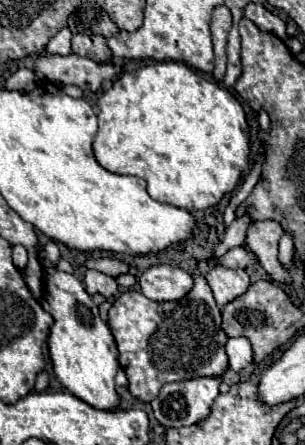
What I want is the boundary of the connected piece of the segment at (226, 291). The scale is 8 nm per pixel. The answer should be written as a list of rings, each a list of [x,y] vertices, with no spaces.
[[[224,265],[212,267],[212,271],[208,271],[206,279],[208,279],[214,299],[220,307],[224,307],[232,299],[244,295],[246,289],[250,287],[250,279],[244,269],[228,269]]]

